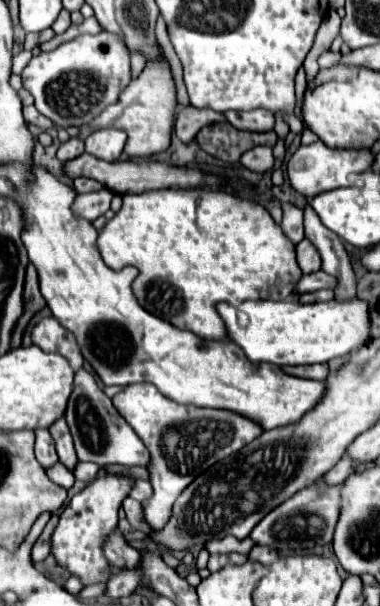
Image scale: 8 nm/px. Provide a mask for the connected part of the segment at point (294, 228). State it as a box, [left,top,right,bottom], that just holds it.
[282,204,304,244]

